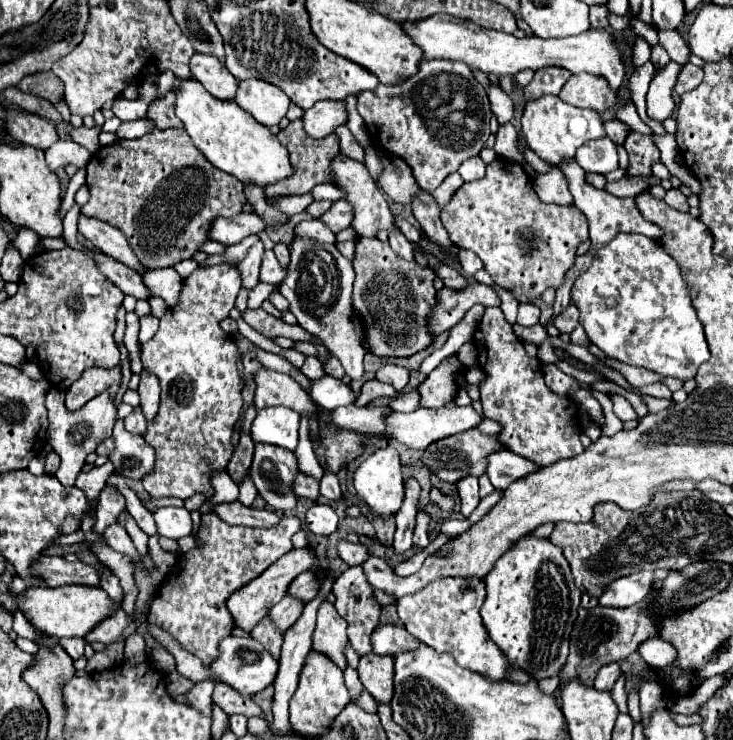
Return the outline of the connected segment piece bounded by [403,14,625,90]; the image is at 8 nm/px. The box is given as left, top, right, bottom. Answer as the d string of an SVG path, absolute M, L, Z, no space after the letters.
M435 14L427 20L421 20L421 24L403 24L407 34L419 44L425 58L447 58L447 60L459 60L465 62L469 68L479 68L485 74L495 76L513 76L521 70L539 70L549 66L559 66L569 70L571 74L595 74L603 76L611 88L619 88L625 76L625 60L619 48L615 46L615 38L609 30L587 30L579 36L569 38L551 38L543 40L539 36L525 36L515 38L513 34L503 34L497 30L479 28L473 22L459 20L455 16L447 14Z

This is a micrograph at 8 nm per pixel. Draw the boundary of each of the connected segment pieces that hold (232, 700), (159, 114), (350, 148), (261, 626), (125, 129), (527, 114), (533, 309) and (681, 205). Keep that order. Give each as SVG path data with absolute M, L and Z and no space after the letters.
M217 683L215 690L213 690L213 702L217 706L223 708L225 714L243 714L247 718L251 716L261 716L261 708L247 696L241 696L239 692L235 692L231 686L225 683Z
M167 92L163 98L153 100L147 108L147 118L157 130L183 128L183 122L175 116L175 92Z
M347 126L337 128L335 134L337 134L339 140L341 140L341 154L347 156L347 158L351 158L351 160L357 160L357 162L365 164L365 152L363 152L363 148L359 146L359 142L353 138L353 134L349 132L349 128L347 128Z
M265 616L265 618L251 630L251 636L253 636L255 640L259 640L259 642L271 652L271 656L279 658L281 644L283 644L283 632L279 632L279 628L269 620L269 616Z
M133 120L133 122L121 122L121 126L117 128L117 138L141 138L145 134L151 132L151 126L145 124L145 120Z
M543 96L543 100L531 100L531 104L525 104L521 132L525 136L527 148L531 148L541 160L545 160L553 168L575 160L575 150L585 142L605 136L603 118L599 112L565 104L559 96Z
M519 304L519 314L517 314L517 324L521 326L533 326L539 322L539 308L531 304Z
M671 188L667 194L665 194L665 198L663 198L671 208L675 208L675 210L679 210L679 212L689 212L689 204L687 204L687 198L683 196L683 192L681 190L677 190L677 188Z

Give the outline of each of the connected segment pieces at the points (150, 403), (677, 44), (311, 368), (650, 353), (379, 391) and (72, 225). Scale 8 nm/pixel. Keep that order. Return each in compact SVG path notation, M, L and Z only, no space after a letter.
M145 370L141 372L141 382L139 382L139 398L141 398L141 410L145 414L147 420L153 420L155 418L155 412L159 408L159 380L153 372Z
M651 24L651 26L657 30L659 44L669 52L671 60L677 62L677 64L681 64L681 66L687 64L689 62L689 56L691 56L689 48L687 48L687 42L675 30L659 30L655 24Z
M307 360L303 366L301 366L301 372L309 378L309 380L319 380L325 376L323 372L323 366L319 360Z
M617 234L599 248L587 272L575 280L571 302L579 308L579 322L589 342L623 364L691 380L697 368L709 360L703 324L697 318L681 266L645 236Z
M377 379L367 381L362 387L366 387L366 391L362 391L361 395L355 400L356 406L365 406L372 399L378 397L393 397L396 390L389 384L382 383Z
M75 203L63 218L63 238L69 247L88 254L90 249L81 244L76 237L78 233L77 221L80 210L81 207Z

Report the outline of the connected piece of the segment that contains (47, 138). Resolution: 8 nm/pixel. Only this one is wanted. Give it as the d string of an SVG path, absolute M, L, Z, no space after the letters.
M5 106L5 112L7 112L5 118L7 132L19 142L35 146L39 150L47 150L53 142L59 140L57 130L49 120L43 120L31 112L11 108L11 106Z

